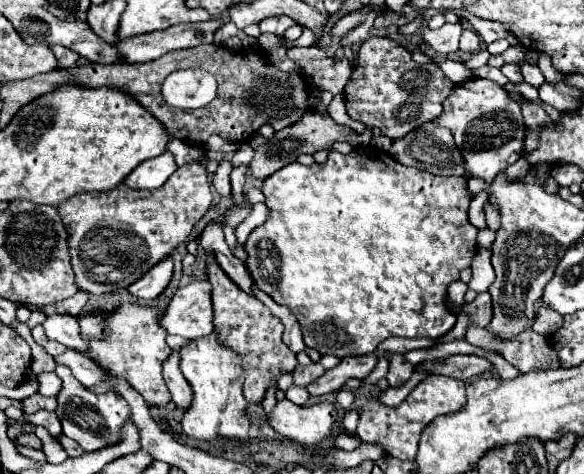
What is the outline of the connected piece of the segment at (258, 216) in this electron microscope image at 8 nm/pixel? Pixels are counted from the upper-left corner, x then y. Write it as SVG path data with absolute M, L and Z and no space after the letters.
M263 203L253 205L253 207L251 207L251 215L249 215L245 221L241 221L241 225L235 229L237 243L241 243L241 245L243 245L243 243L245 243L245 239L247 239L247 235L249 235L255 227L259 227L259 225L263 225L263 223L265 223L267 215L269 215L269 209L267 209Z

